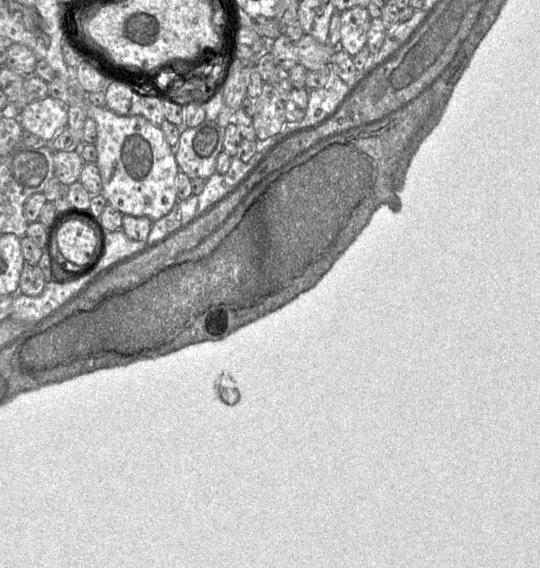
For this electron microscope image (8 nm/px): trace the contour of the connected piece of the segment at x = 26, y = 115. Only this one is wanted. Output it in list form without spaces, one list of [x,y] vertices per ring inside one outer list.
[[[46,96],[26,105],[19,113],[19,122],[25,131],[51,142],[67,126],[68,106]]]

